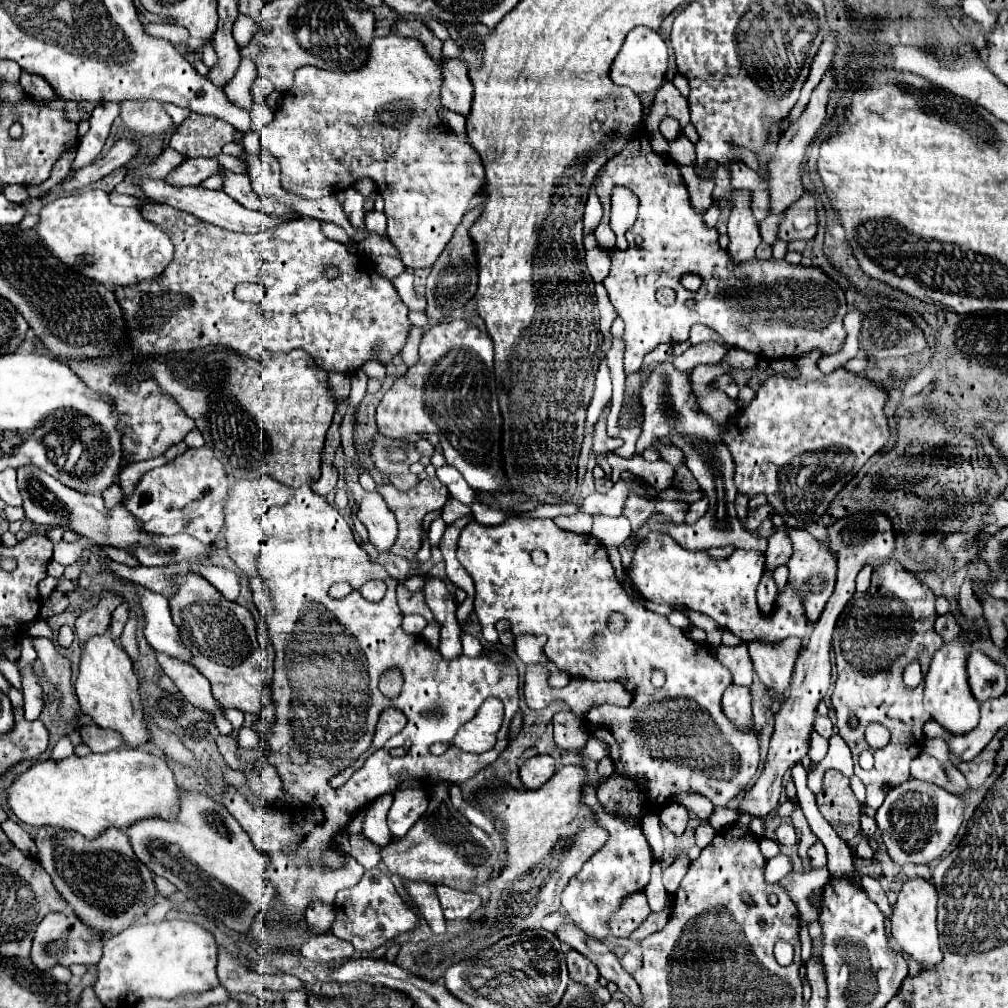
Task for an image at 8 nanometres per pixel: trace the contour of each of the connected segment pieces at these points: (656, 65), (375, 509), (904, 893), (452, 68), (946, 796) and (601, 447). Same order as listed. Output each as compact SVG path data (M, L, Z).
M639 25L629 31L629 35L619 51L619 57L615 57L615 61L611 65L611 79L615 85L625 85L625 87L633 89L635 93L653 93L665 83L667 63L669 63L669 49L667 49L663 37L657 31Z
M351 449L351 453L347 453L347 461L349 461L349 469L347 469L345 479L347 479L347 485L349 485L355 501L359 503L357 517L369 531L369 543L375 545L375 549L379 553L387 553L397 539L395 515L391 513L391 509L387 509L387 503L383 501L383 497L377 491L367 493L359 485L353 449Z
M913 877L903 883L903 889L897 897L897 903L893 907L891 915L891 935L899 941L903 951L917 959L921 965L935 965L943 959L939 941L937 941L937 889L933 885L933 879Z
M445 59L441 103L447 109L467 117L467 113L471 113L471 101L473 101L473 85L467 77L465 65L455 59Z
M909 779L885 797L875 821L895 863L931 863L953 843L963 823L963 809L963 799L947 789L927 781Z
M601 417L601 421L597 423L597 429L595 429L595 443L592 445L593 455L596 457L597 453L601 453L601 451L617 449L621 445L623 445L621 439L609 439L607 437L607 433L605 433L605 419Z

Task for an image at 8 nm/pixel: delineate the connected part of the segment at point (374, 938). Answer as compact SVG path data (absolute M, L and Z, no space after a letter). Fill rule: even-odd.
M377 867L365 871L363 879L355 887L339 891L333 907L335 921L331 923L331 933L339 939L351 941L351 945L359 953L375 951L379 945L385 945L397 935L413 931L413 927L417 925L417 913L413 911L413 907L399 897L391 879Z

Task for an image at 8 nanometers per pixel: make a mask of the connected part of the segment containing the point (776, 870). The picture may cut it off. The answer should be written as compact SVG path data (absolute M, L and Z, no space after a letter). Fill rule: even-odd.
M777 855L777 857L773 857L773 859L767 861L767 867L765 867L765 879L767 879L767 883L777 883L783 877L787 877L789 873L793 873L793 861L789 857Z

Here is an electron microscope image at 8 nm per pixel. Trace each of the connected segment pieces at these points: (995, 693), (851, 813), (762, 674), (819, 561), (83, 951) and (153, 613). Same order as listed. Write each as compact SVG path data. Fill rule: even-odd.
M971 651L967 659L969 685L977 701L1001 697L1007 689L1005 669L983 651Z
M825 771L823 789L815 795L821 815L831 823L837 835L847 841L859 831L859 801L849 787L849 779L839 771Z
M789 637L787 641L767 645L753 641L749 643L749 655L753 661L753 669L757 677L773 687L777 693L789 687L789 679L797 661L797 653L801 649L801 641L797 637Z
M775 514L772 518L775 527L787 529L791 541L793 541L793 555L789 559L789 585L793 589L797 589L799 597L805 603L805 611L807 611L807 619L811 623L815 623L819 619L819 615L823 613L823 605L827 603L827 599L833 593L835 587L835 553L831 553L831 549L827 549L827 543L817 541L815 537L811 537L809 531L801 531L801 529L789 529L787 525L781 523L779 515Z
M49 913L35 931L33 947L31 947L31 961L39 971L49 971L55 965L69 967L73 963L83 963L83 965L95 965L101 959L101 947L103 943L97 941L97 933L89 927L85 927L75 913Z
M139 587L137 591L141 597L141 607L145 611L145 639L149 641L149 645L159 653L169 655L171 659L193 665L191 651L183 645L179 629L171 619L169 601L163 595L143 587Z

